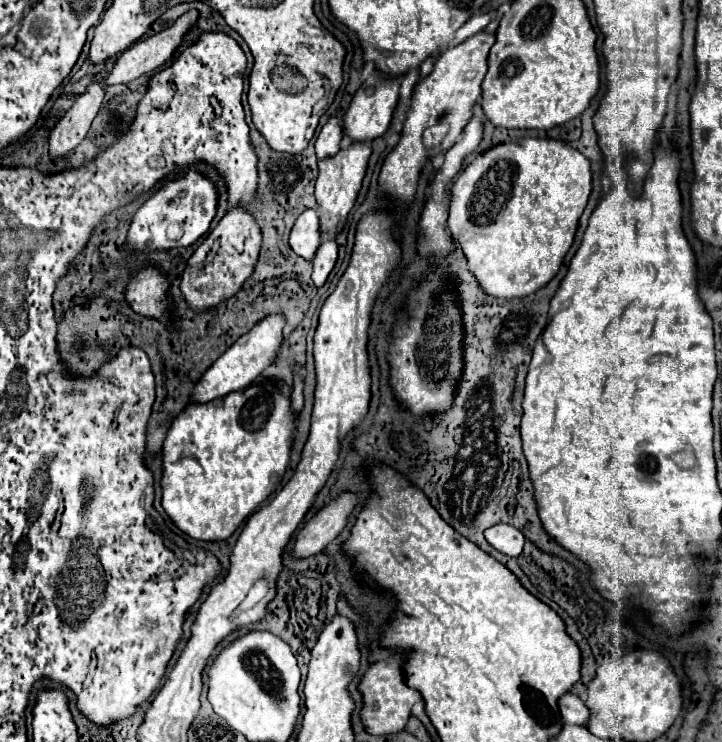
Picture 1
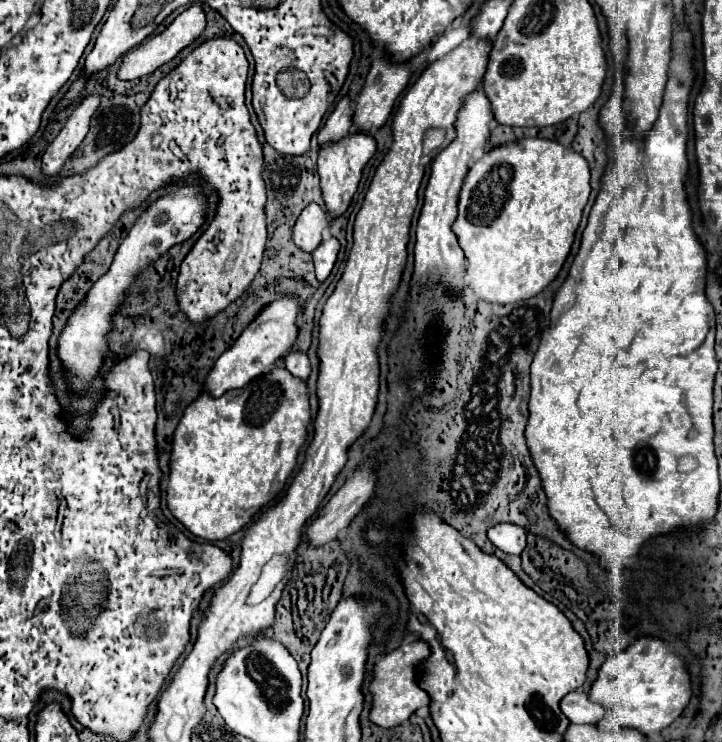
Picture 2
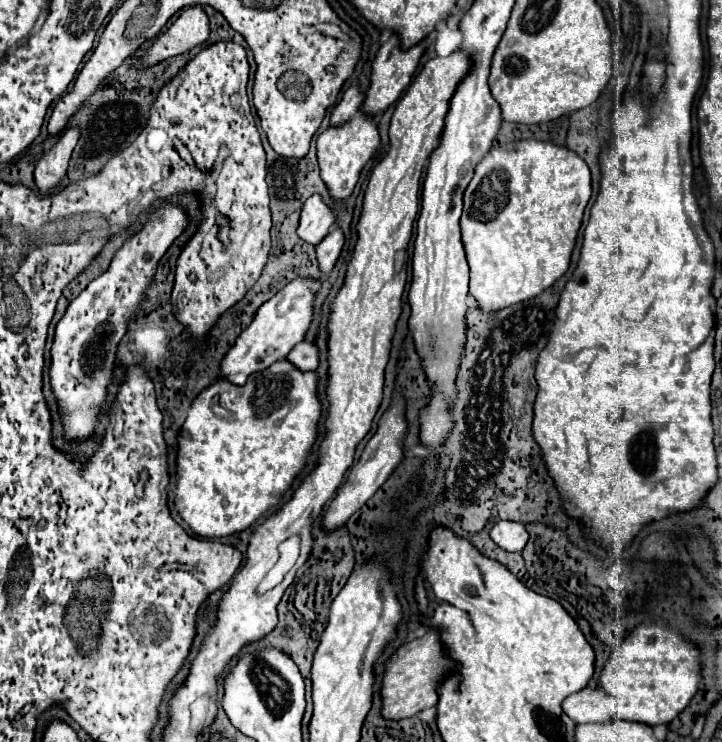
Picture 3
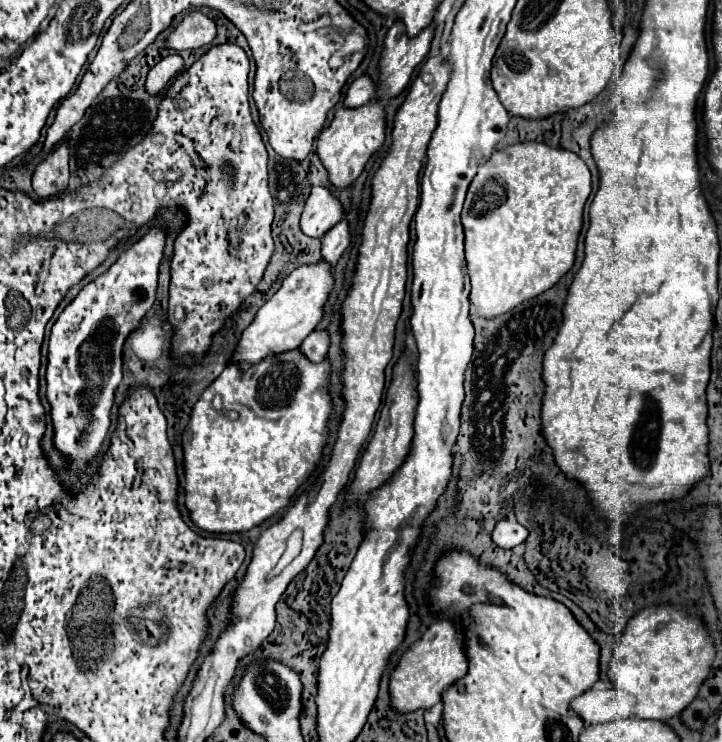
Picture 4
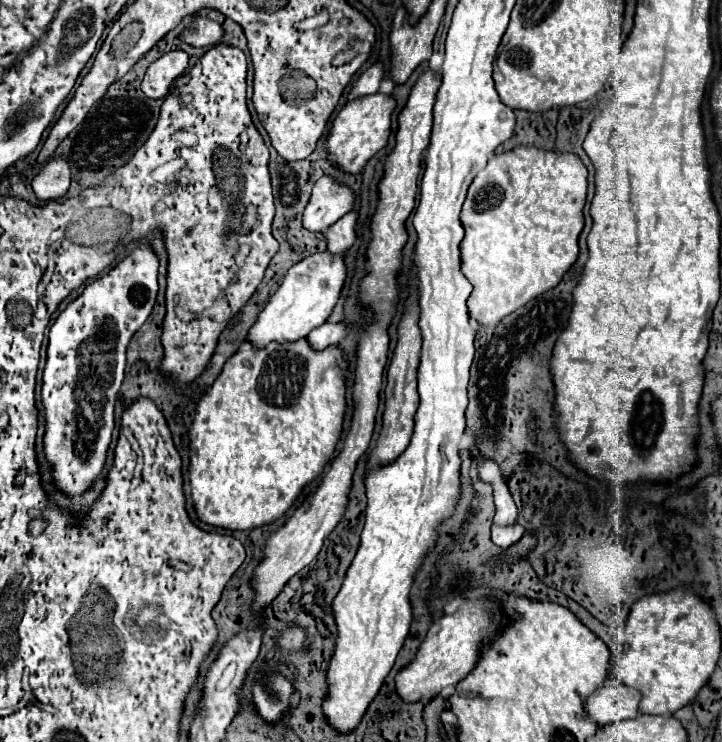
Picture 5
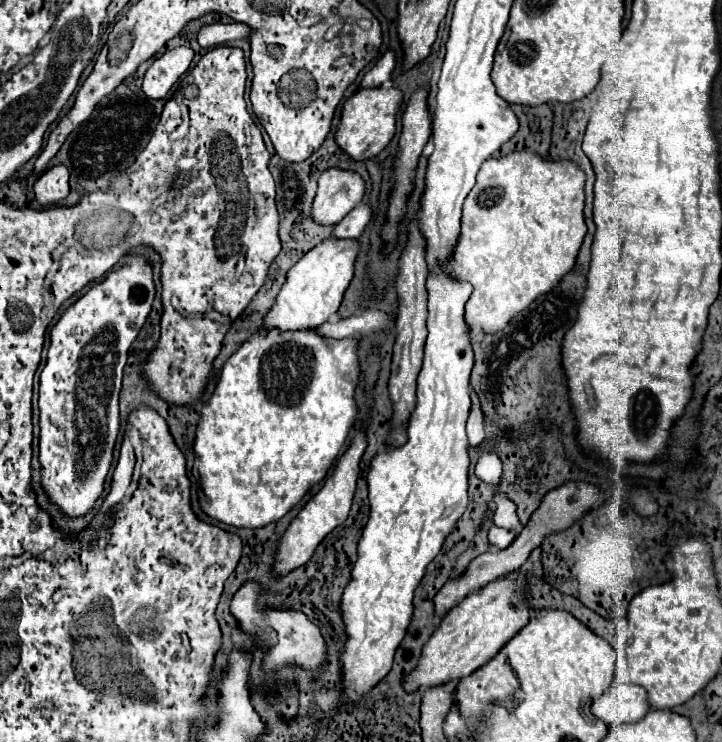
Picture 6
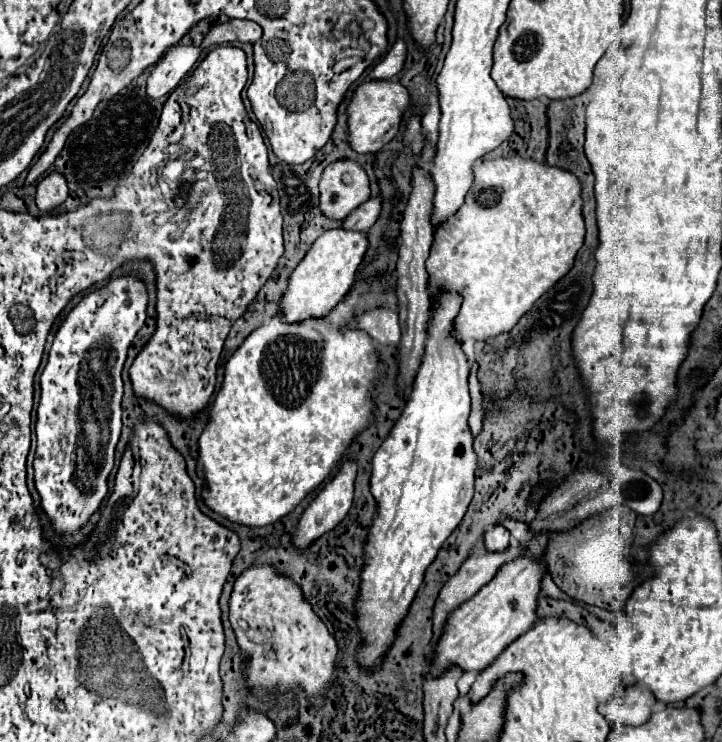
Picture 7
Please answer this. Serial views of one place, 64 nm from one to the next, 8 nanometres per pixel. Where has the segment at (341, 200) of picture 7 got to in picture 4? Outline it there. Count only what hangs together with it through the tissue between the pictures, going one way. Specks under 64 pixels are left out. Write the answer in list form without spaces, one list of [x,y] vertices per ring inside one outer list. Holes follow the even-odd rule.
[[[316,186],[312,188],[306,200],[300,220],[300,230],[310,238],[322,238],[332,226],[336,226],[342,220],[342,216],[344,210],[340,202],[332,198],[332,194],[326,188]]]

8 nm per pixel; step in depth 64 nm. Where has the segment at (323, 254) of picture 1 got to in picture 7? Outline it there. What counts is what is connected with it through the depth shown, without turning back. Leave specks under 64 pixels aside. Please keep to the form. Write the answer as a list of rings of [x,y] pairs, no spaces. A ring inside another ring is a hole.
[[[370,198],[368,202],[360,204],[360,208],[352,210],[344,222],[342,228],[344,230],[356,230],[356,232],[366,232],[378,218],[380,214],[380,198]]]

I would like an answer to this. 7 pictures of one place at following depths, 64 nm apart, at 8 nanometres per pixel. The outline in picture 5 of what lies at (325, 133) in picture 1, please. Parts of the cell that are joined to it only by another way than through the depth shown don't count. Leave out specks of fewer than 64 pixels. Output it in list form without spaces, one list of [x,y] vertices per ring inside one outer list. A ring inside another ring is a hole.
[[[376,64],[376,66],[370,66],[366,72],[362,72],[362,76],[354,82],[350,94],[348,94],[348,100],[356,100],[356,98],[362,98],[362,96],[370,96],[370,94],[376,94],[378,92],[378,86],[380,86],[380,80],[384,76],[384,70],[382,70],[382,64]]]

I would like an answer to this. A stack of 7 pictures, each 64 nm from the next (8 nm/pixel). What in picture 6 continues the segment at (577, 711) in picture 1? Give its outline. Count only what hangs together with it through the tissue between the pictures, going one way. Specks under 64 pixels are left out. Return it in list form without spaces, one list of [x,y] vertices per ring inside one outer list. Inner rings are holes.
[[[612,684],[608,692],[592,702],[592,714],[610,724],[638,722],[650,710],[648,696],[642,686]]]

